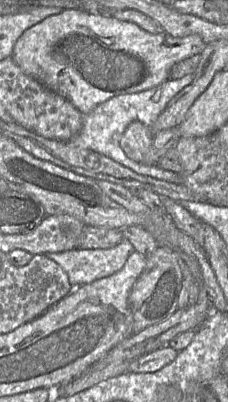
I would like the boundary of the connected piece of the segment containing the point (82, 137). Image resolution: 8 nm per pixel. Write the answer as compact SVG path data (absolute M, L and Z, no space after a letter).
M195 73L179 79L169 79L148 90L112 97L99 104L90 113L84 114L81 131L66 142L75 147L98 152L139 174L149 176L149 172L156 172L156 165L143 164L130 159L121 148L120 139L127 126L133 121L140 121L146 126L152 127L172 98L190 85L194 78Z

